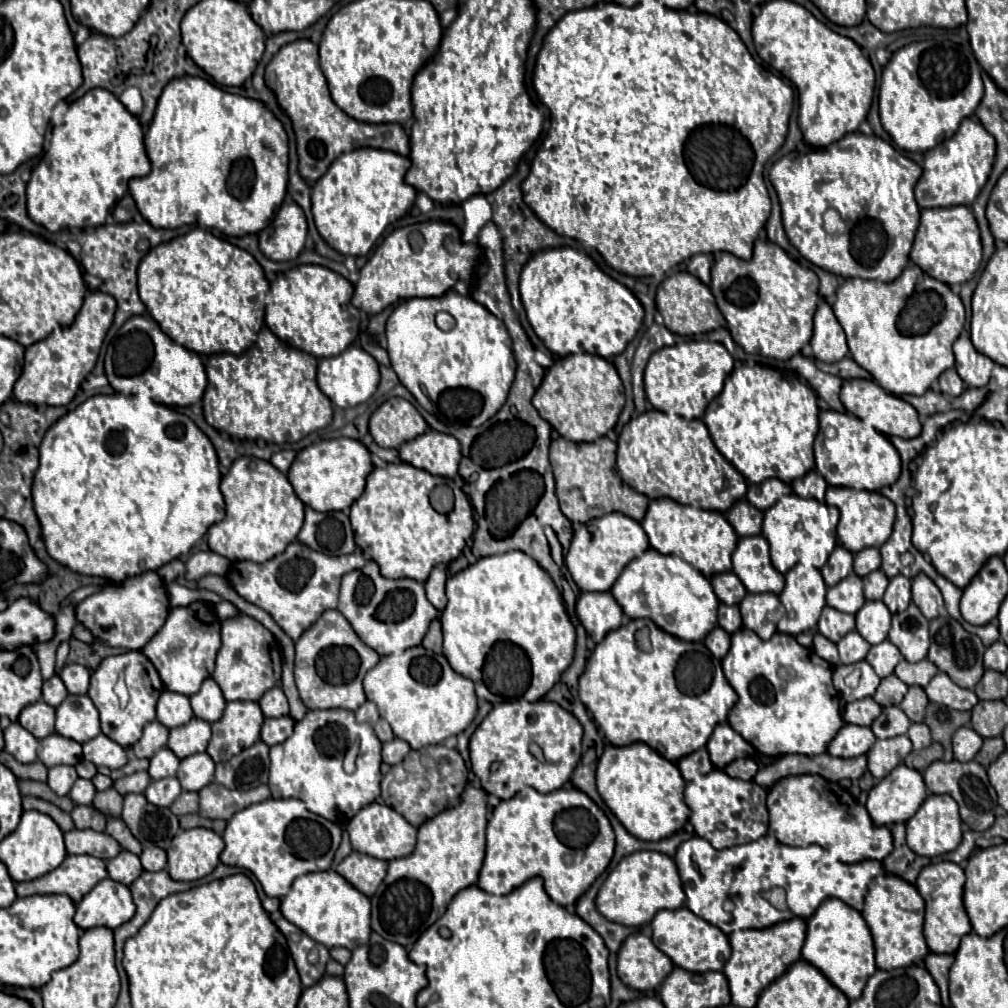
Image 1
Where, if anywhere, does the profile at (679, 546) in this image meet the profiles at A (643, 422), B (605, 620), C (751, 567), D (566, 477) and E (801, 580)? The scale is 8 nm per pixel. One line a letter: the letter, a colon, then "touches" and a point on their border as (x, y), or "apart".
A: touches (688, 504)
B: apart
C: touches (732, 553)
D: touches (646, 510)
E: apart

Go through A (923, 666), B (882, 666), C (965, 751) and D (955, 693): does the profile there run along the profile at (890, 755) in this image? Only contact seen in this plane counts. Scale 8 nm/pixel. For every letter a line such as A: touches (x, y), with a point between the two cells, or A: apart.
A: apart
B: apart
C: apart
D: apart

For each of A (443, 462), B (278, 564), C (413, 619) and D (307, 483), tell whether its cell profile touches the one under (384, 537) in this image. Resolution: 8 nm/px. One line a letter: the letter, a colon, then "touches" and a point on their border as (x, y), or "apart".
A: touches (425, 470)
B: touches (362, 553)
C: touches (392, 578)
D: touches (364, 487)

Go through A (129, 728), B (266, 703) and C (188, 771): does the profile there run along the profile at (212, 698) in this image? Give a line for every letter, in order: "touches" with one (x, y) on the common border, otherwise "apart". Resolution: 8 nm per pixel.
A: apart
B: apart
C: apart

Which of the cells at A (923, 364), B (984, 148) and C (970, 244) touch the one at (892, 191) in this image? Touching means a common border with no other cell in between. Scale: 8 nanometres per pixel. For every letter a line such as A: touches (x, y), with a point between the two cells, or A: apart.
A: touches (876, 279)
B: touches (914, 187)
C: touches (914, 235)

